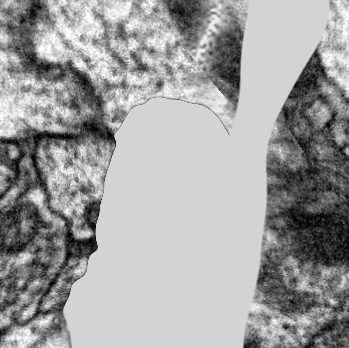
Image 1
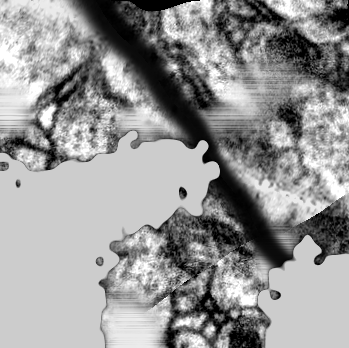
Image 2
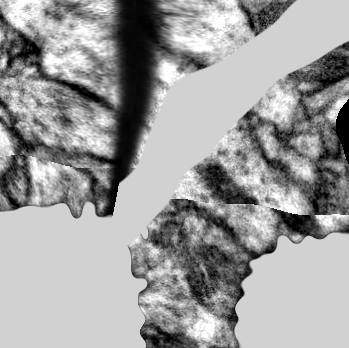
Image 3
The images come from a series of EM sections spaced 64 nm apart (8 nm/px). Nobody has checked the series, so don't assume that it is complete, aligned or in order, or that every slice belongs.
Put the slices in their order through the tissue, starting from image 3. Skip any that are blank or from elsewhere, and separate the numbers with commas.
3, 2, 1

